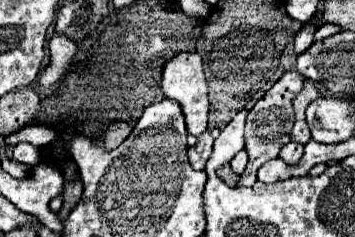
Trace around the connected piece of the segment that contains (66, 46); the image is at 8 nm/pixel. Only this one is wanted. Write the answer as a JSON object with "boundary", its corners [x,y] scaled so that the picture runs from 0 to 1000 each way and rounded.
{"boundary":[[[169,139],[146,148],[135,207],[141,207],[146,249],[141,249],[141,274],[113,308],[113,367],[141,367],[180,308],[180,291],[214,232],[214,190]]]}

